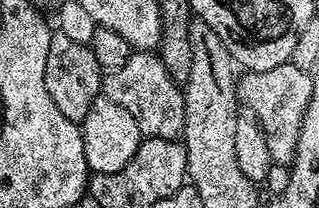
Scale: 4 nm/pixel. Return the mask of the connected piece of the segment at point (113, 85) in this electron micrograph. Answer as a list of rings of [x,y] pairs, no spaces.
[[[132,51],[122,67],[107,70],[102,77],[102,96],[114,99],[118,107],[126,107],[126,111],[134,115],[144,137],[176,139],[183,134],[186,119],[184,90],[166,71],[155,52]]]

